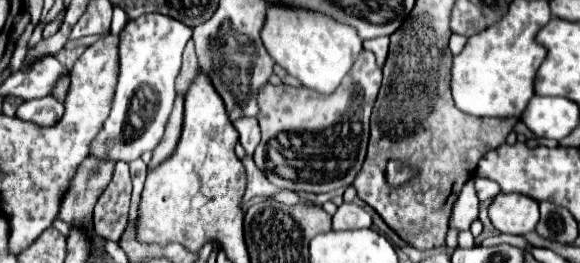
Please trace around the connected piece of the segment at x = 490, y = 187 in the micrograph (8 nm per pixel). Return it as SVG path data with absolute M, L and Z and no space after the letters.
M474 176L474 186L476 186L476 196L480 202L492 200L500 192L500 186L496 182L488 178L480 178L480 176Z

